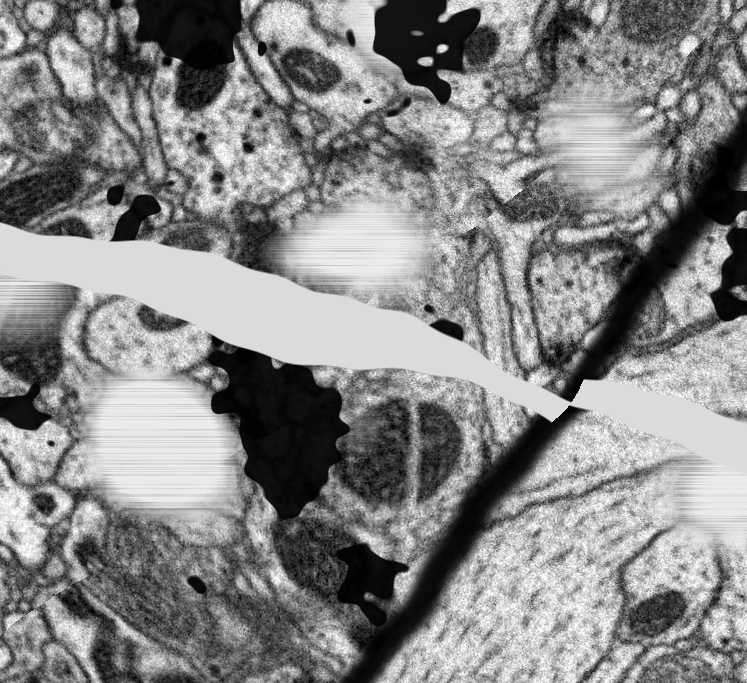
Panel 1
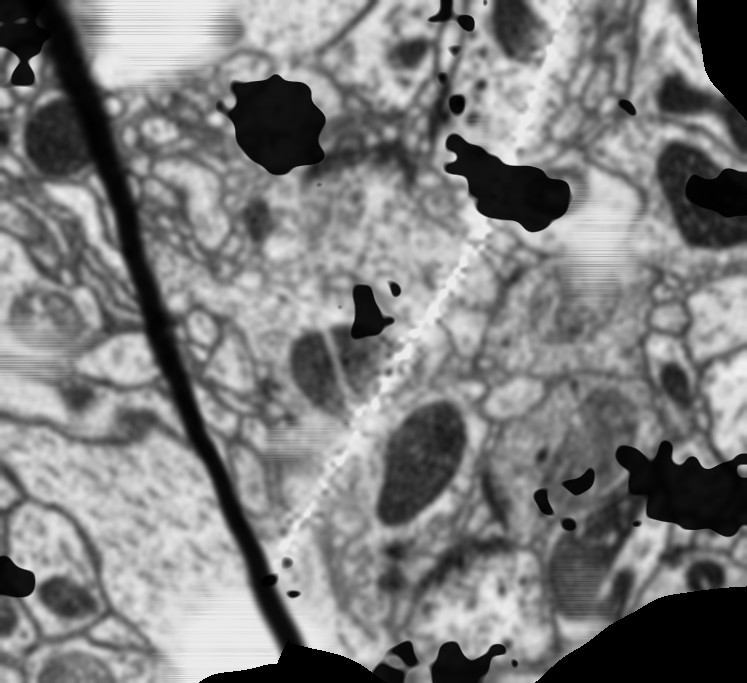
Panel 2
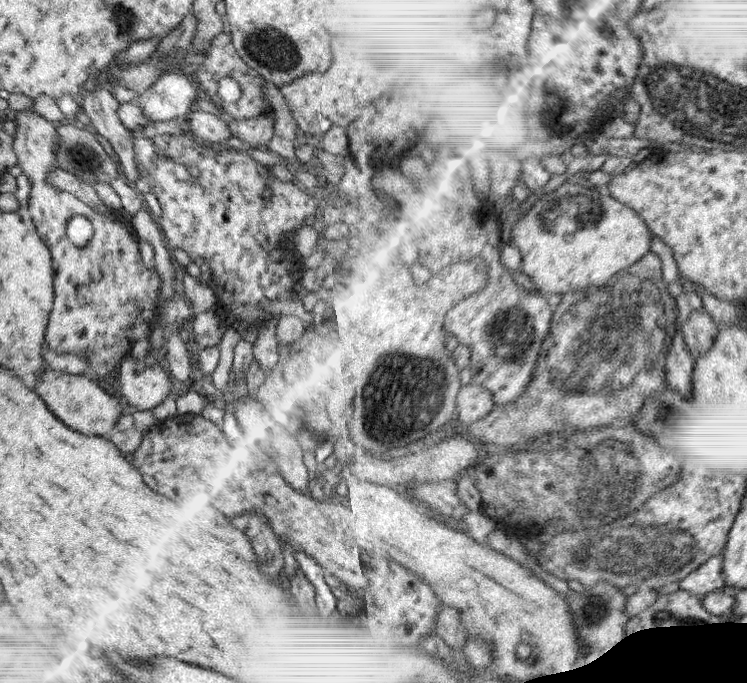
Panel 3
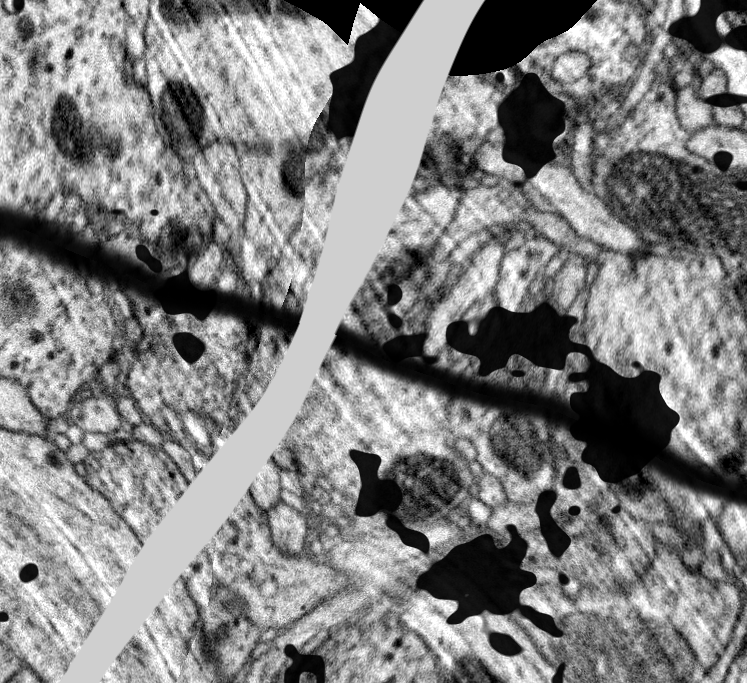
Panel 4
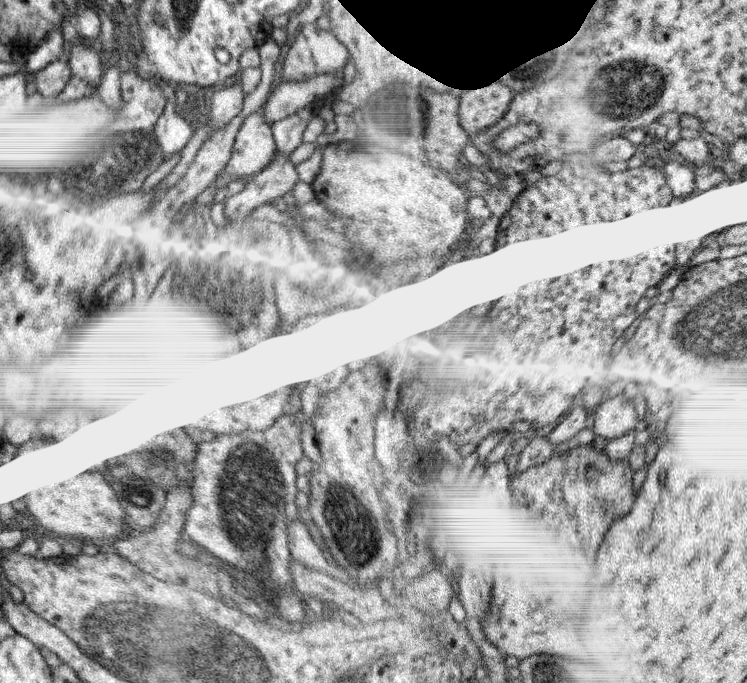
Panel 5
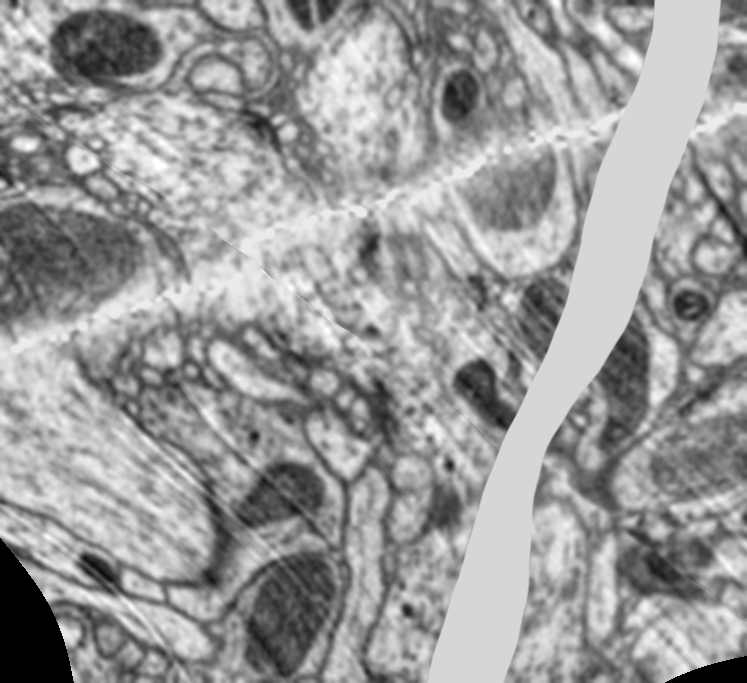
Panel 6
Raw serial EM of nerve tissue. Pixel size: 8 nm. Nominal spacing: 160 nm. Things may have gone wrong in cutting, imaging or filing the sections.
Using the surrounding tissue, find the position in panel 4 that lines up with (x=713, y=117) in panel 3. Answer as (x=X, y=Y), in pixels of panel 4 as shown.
(x=670, y=208)

